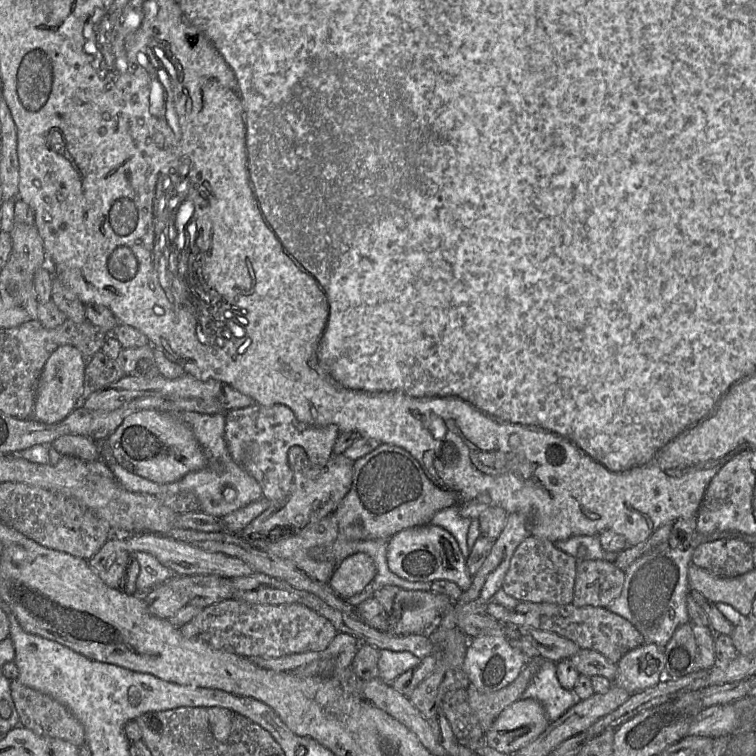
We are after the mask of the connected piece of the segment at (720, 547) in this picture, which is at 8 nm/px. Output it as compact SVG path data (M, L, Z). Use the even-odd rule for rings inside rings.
M718 539L699 544L691 562L714 576L734 578L754 569L753 548L741 539Z

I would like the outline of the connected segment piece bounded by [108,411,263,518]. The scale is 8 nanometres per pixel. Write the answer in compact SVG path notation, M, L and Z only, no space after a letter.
M187 411L180 413L179 416L192 429L196 439L208 457L208 465L201 470L187 473L178 481L166 484L156 483L135 475L117 462L108 465L122 487L132 492L146 493L157 497L178 492L192 493L197 497L201 511L215 518L223 518L263 497L263 491L259 483L240 468L229 454L224 436L225 413L203 414Z

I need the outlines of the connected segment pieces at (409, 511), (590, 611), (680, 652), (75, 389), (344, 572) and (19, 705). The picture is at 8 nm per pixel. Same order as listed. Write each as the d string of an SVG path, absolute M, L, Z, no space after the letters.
M382 443L354 461L351 488L334 513L342 538L387 540L403 529L429 524L437 512L455 505L456 499L454 492L433 482L407 450Z
M490 601L485 605L485 612L498 620L554 632L575 642L581 649L600 652L612 663L617 663L627 652L646 644L642 634L628 620L607 607L520 602L515 608L507 609L495 601Z
M692 620L680 625L664 647L666 659L665 678L676 679L712 667L716 663L715 636L716 634L711 627L699 625Z
M72 345L58 347L47 359L41 372L33 418L44 424L63 421L76 407L81 405L83 394L85 360L82 353Z
M355 553L344 559L333 573L329 585L343 600L362 592L376 574L374 560L366 553Z
M17 679L10 682L11 696L17 709L20 725L33 732L52 738L59 738L79 747L86 742L83 725L70 710L52 697L20 683Z

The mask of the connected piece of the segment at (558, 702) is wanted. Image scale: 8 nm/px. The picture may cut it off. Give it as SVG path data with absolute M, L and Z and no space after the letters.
M544 660L521 696L540 702L550 722L560 718L580 701L572 689L567 690L559 683L556 675L557 663Z

